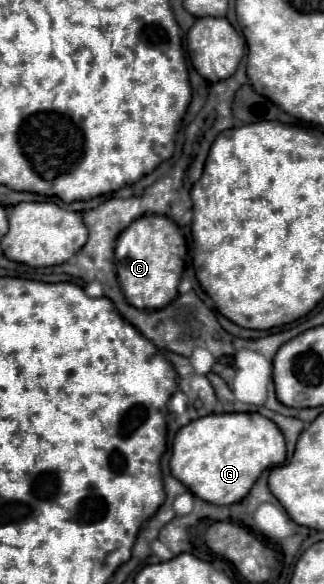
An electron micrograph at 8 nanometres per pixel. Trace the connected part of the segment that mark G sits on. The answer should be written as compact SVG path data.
M220 413L182 427L172 443L170 471L196 497L214 505L232 505L248 495L264 469L286 461L280 429L260 413Z

